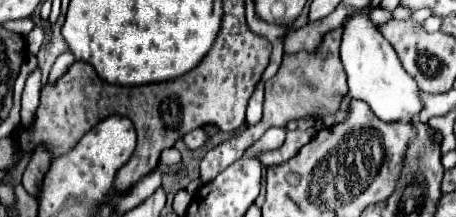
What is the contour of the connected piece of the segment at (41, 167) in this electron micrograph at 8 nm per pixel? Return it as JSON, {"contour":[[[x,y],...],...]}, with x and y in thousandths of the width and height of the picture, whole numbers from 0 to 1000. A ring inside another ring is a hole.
{"contour":[[[83,682],[83,691],[70,710],[70,728],[66,728],[61,765],[57,765],[57,793],[53,793],[53,811],[48,811],[48,857],[53,857],[57,885],[61,885],[66,903],[75,903],[75,912],[88,903],[92,848],[96,848],[96,811],[101,811],[101,793],[105,793],[105,774],[110,774],[110,719],[96,710],[96,700],[105,700],[105,691],[101,691],[101,682]]]}

